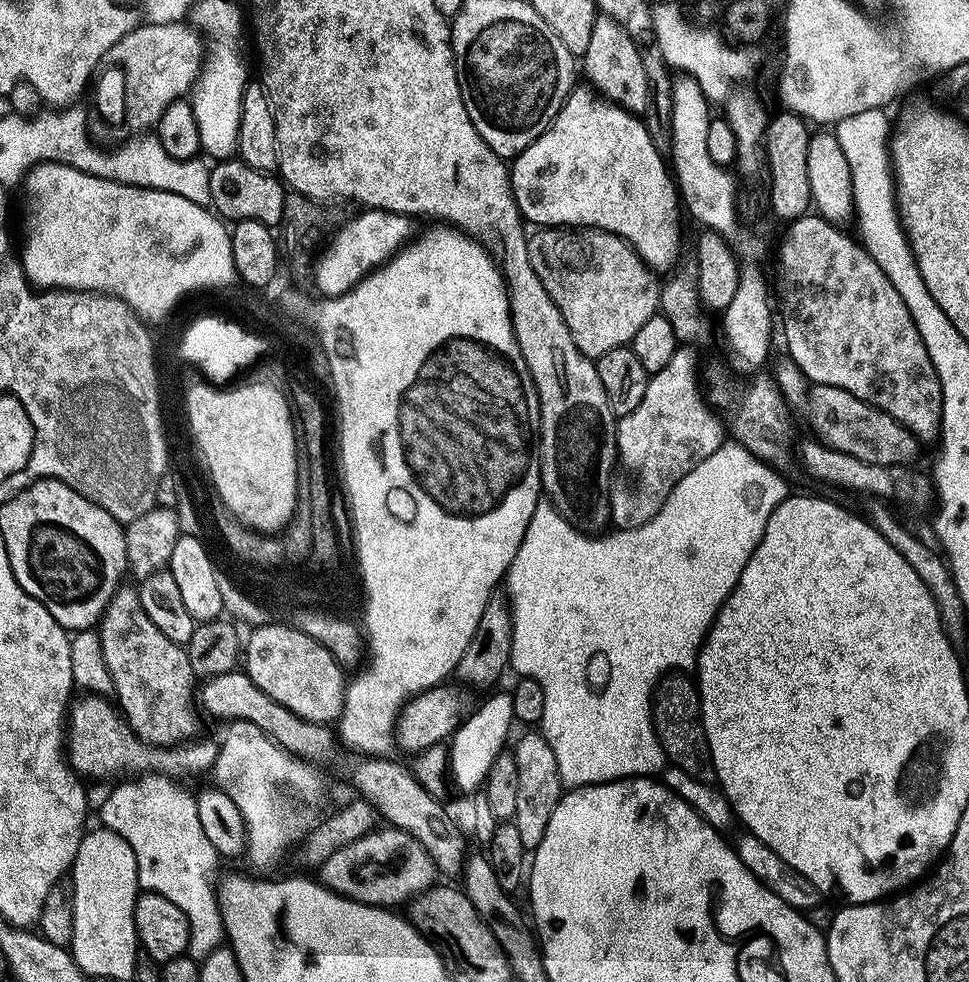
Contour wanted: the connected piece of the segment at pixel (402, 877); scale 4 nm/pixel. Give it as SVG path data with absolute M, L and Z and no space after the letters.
M391 826L377 827L364 837L335 850L318 869L319 883L363 904L377 906L407 905L413 896L437 883L438 873L432 856L408 832Z

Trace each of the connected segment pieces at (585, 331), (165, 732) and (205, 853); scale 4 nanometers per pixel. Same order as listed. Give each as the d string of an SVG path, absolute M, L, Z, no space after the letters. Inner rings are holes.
M544 226L529 235L528 253L530 254L530 262L538 274L538 278L542 278L542 282L548 292L554 293L555 304L558 306L559 312L563 315L563 320L566 322L567 328L574 338L575 345L582 350L584 356L595 358L615 348L623 348L631 345L632 340L635 338L635 335L638 334L638 330L642 328L643 324L652 316L657 315L662 285L661 281L659 279L656 281L657 273L647 267L642 257L636 253L635 247L625 242L620 236L604 232L600 228L581 228L579 230L573 230L567 226Z
M121 587L113 596L98 625L98 635L101 652L111 676L110 684L116 687L116 696L120 699L119 711L126 717L127 723L134 729L136 736L149 746L179 746L191 741L199 733L196 731L200 728L201 716L198 711L196 693L198 676L194 671L194 661L181 645L166 638L166 634L162 634L158 626L154 626L145 618L140 608L140 594L135 587ZM123 636L132 636L132 641L125 648L116 649L116 640L122 639Z
M148 772L140 777L137 777L134 783L126 782L124 784L118 785L102 802L100 806L100 820L99 823L109 830L112 830L118 835L122 836L128 841L133 852L135 852L135 858L137 858L137 868L138 868L138 885L143 891L152 891L158 894L162 894L164 898L168 898L174 906L178 906L184 914L186 914L187 925L190 926L190 942L188 943L187 955L192 957L193 960L197 962L203 962L206 957L209 956L216 948L221 947L224 940L223 935L223 925L220 922L220 907L217 906L217 898L215 891L215 879L212 873L215 872L218 863L220 863L220 857L217 851L214 850L214 846L210 843L210 838L206 837L203 833L202 822L199 821L198 808L195 795L190 791L189 793L181 790L181 788L176 785L176 783L170 776L165 773Z

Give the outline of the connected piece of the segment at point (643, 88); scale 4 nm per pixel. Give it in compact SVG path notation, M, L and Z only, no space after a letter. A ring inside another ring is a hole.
M598 18L594 24L594 34L590 46L586 46L582 57L587 83L599 92L605 100L620 105L627 112L643 114L650 98L646 71L642 62L642 52L624 28L623 23L609 18Z

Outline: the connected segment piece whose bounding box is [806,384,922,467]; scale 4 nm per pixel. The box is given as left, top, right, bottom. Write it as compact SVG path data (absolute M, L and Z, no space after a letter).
M812 384L806 392L807 404L817 432L815 435L835 452L853 455L864 463L894 467L910 465L916 451L922 448L921 441L910 430L906 430L906 426L902 426L885 412L879 412L865 400L854 398L854 394L838 390L838 386Z

